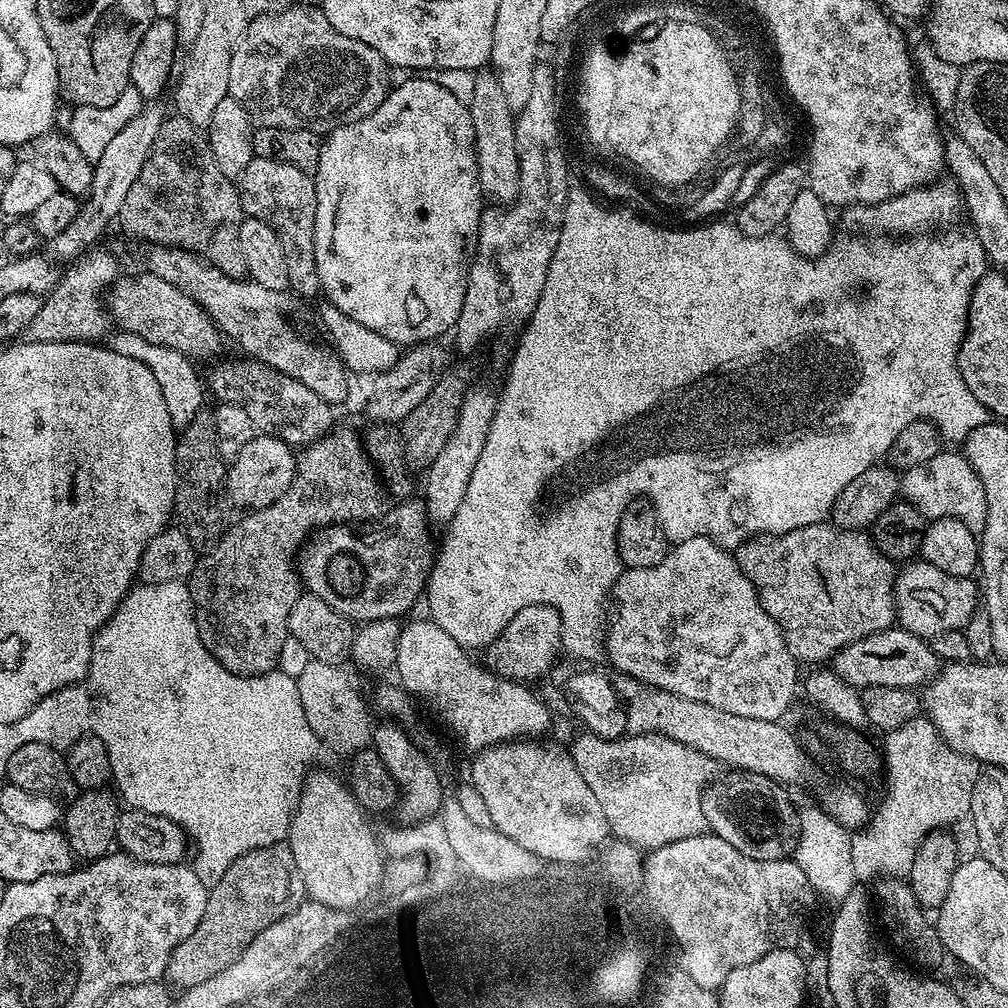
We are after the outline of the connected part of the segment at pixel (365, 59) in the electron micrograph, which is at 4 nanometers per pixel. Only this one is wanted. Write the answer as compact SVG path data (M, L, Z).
M281 7L278 12L267 12L261 16L251 17L246 26L246 30L240 36L240 41L236 43L234 54L230 58L230 86L228 95L233 96L252 117L259 127L278 126L279 128L305 128L311 132L327 134L335 130L338 126L354 122L358 118L366 118L375 108L381 107L389 94L390 83L388 84L388 72L390 66L374 50L374 46L366 46L366 42L358 42L358 38L346 38L346 34L338 34L334 26L330 26L330 18L326 18L323 7L316 8L288 8Z

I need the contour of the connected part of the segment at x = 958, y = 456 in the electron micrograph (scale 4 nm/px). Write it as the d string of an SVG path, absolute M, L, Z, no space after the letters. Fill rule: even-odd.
M941 450L934 458L922 462L922 466L903 469L900 476L900 496L915 506L929 521L954 518L977 534L986 526L986 491L970 461L959 451Z

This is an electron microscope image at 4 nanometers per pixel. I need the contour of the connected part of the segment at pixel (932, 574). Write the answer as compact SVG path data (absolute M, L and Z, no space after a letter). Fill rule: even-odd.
M922 558L905 563L896 573L894 586L899 627L925 638L962 630L978 610L978 584L974 581L967 576L946 574L946 570L938 570L938 566L930 566Z

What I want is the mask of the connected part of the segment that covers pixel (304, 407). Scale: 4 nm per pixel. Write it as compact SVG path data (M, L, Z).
M221 359L213 363L209 367L213 368L209 370L208 376L206 372L206 388L211 395L213 392L217 396L217 401L240 404L242 410L250 414L250 422L257 433L282 439L291 446L303 446L313 444L332 431L333 405L324 401L314 390L304 386L300 380L287 377L260 360L241 359Z

